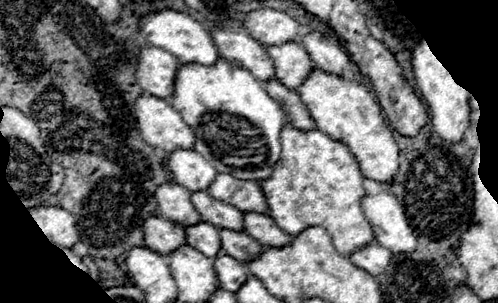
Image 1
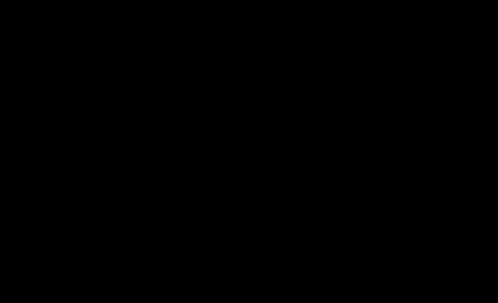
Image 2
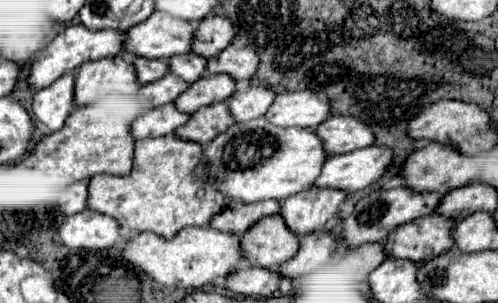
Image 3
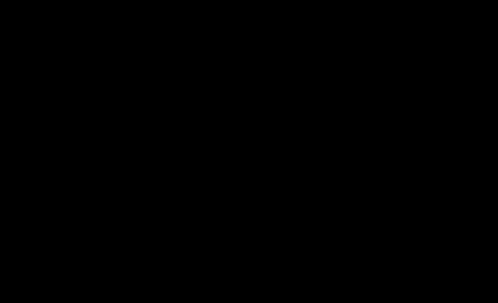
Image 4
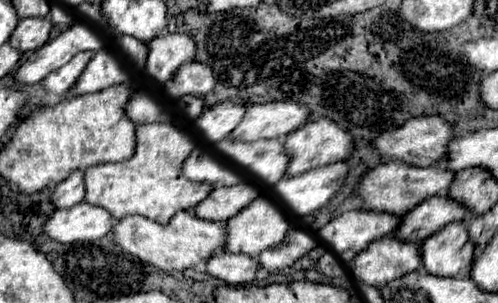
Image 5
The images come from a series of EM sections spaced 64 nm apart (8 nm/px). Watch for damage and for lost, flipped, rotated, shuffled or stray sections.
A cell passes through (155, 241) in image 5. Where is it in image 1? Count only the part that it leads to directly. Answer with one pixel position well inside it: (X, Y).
(348, 113)

